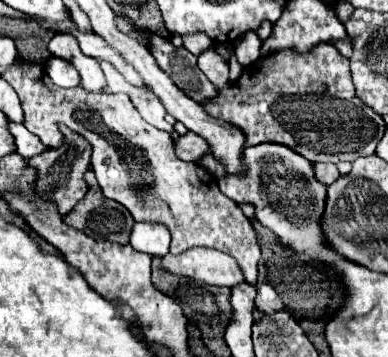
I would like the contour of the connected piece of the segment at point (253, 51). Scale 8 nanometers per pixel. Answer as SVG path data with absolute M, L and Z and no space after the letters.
M246 32L236 40L236 56L242 66L252 64L254 60L260 58L260 40L254 32Z

